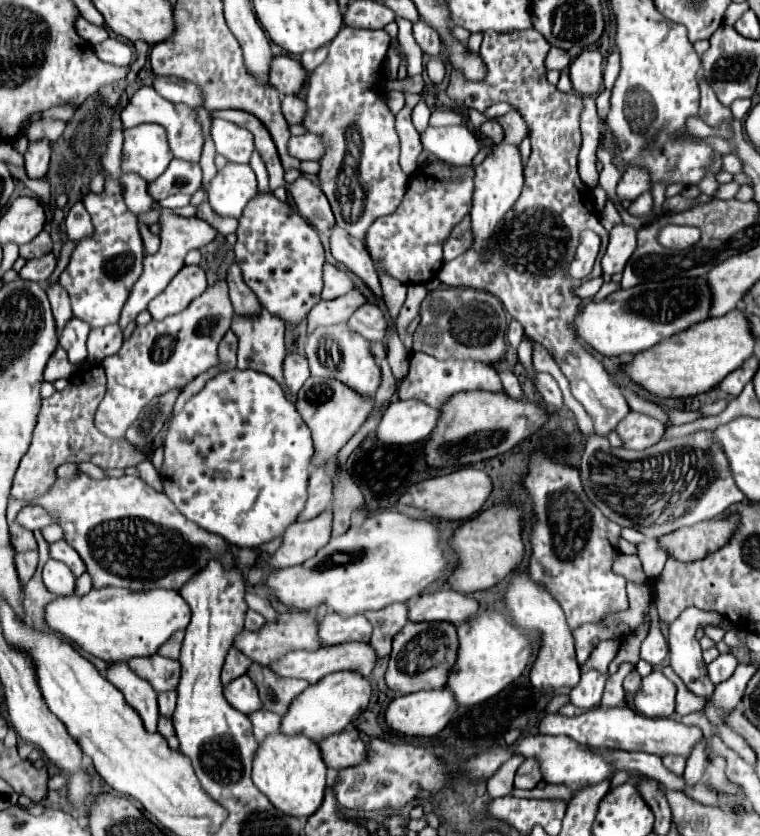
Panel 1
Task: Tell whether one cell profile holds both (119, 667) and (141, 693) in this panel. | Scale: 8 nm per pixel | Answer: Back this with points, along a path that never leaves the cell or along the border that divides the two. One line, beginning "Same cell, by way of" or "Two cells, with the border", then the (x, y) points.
Same cell, by way of (141, 689)

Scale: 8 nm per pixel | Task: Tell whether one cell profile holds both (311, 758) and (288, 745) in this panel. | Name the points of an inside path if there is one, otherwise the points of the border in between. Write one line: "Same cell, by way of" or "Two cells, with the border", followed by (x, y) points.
Same cell, by way of (303, 747)

